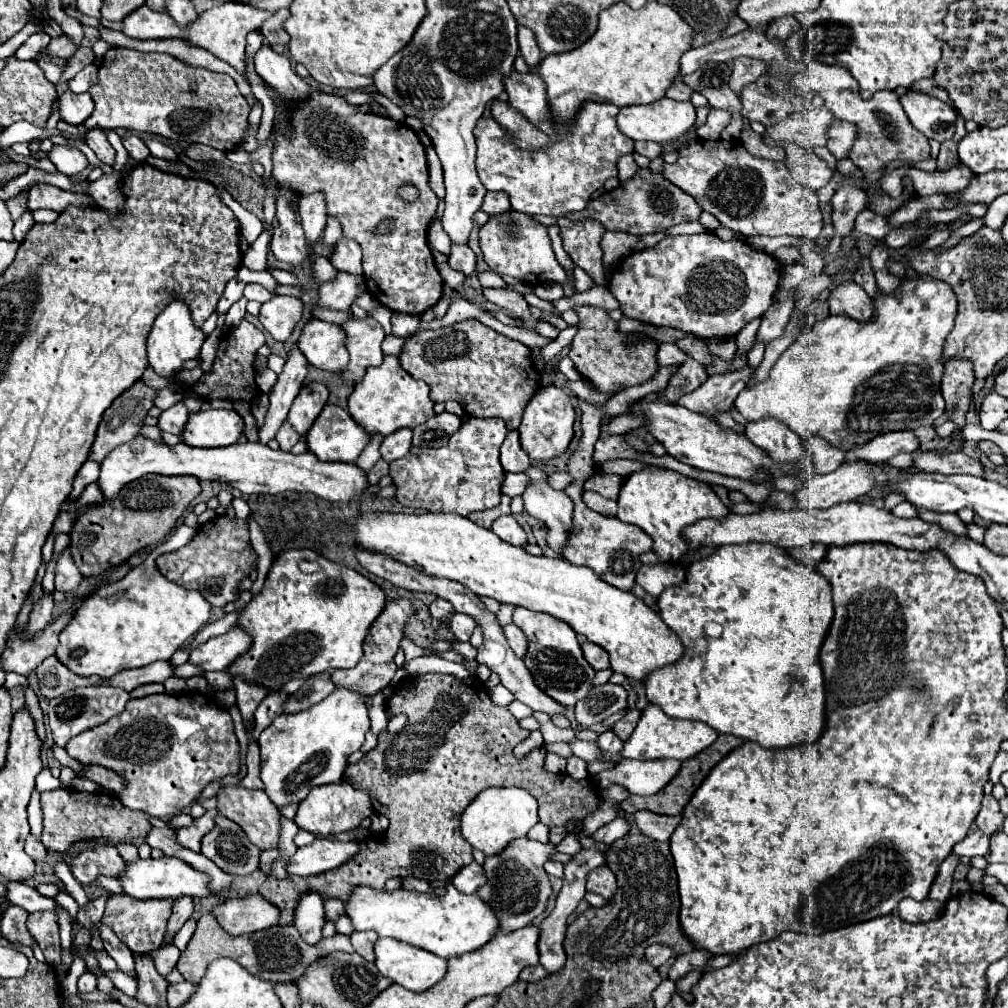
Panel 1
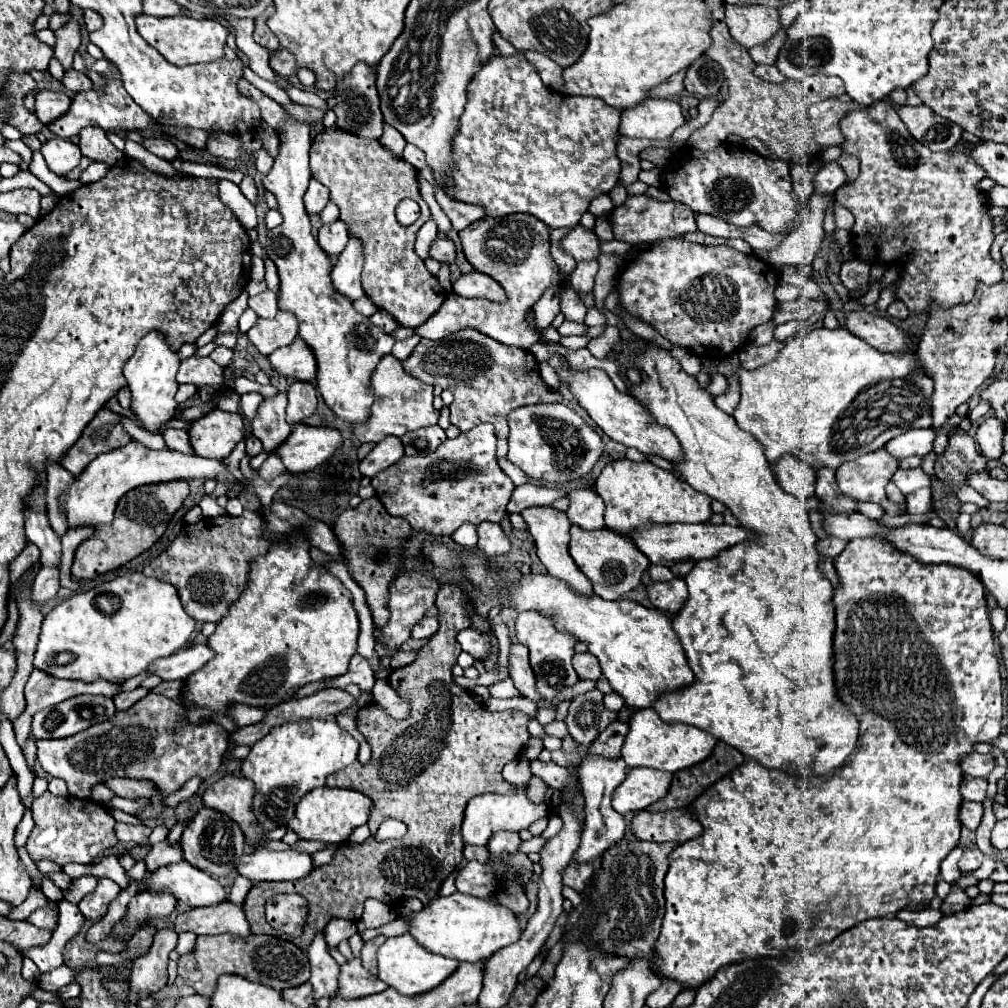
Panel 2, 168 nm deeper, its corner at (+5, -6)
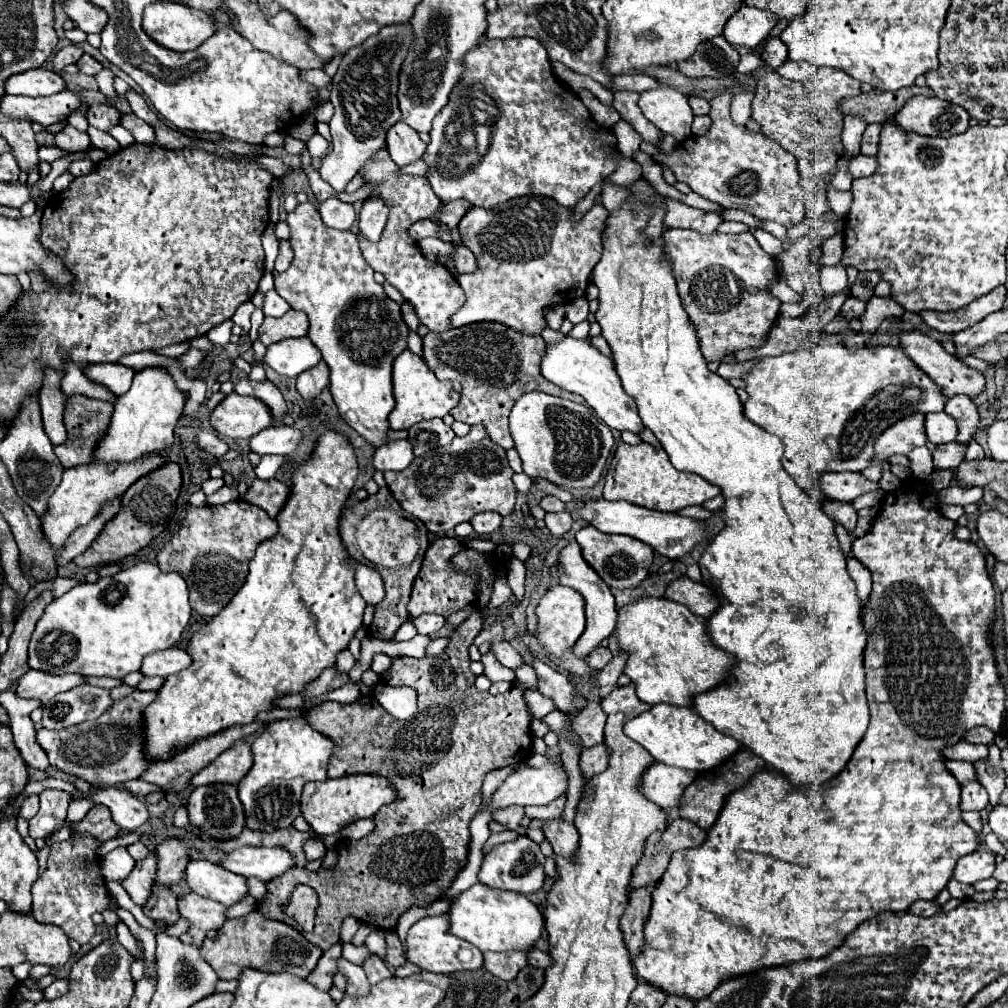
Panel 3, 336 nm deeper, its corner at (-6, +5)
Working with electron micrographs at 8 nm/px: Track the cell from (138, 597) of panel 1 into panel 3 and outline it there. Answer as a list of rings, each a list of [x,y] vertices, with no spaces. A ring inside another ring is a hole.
[[[139,562],[111,578],[99,578],[95,584],[79,584],[61,598],[55,598],[45,614],[39,618],[29,642],[29,666],[35,670],[67,674],[79,672],[85,676],[111,676],[123,678],[141,668],[147,654],[171,648],[179,642],[183,630],[189,626],[191,606],[189,590],[181,574],[163,574],[157,564]]]

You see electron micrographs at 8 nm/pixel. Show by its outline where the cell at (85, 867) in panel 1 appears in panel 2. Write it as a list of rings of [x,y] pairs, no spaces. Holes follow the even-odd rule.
[[[104,877],[104,879],[100,879],[96,891],[90,893],[90,895],[86,895],[86,897],[78,903],[78,909],[80,909],[80,913],[82,913],[86,919],[96,921],[96,919],[100,919],[100,917],[106,915],[108,905],[112,903],[112,899],[114,899],[120,891],[122,891],[122,889],[120,889],[114,881],[110,881],[110,879]]]

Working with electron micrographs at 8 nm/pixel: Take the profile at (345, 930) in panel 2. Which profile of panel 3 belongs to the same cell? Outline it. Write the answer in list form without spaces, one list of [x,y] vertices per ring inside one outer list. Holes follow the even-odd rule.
[[[337,942],[327,952],[323,952],[317,968],[307,976],[309,984],[313,984],[315,988],[321,988],[321,990],[327,992],[333,986],[333,974],[337,972],[335,960],[341,956],[341,952],[343,952],[343,942]]]

